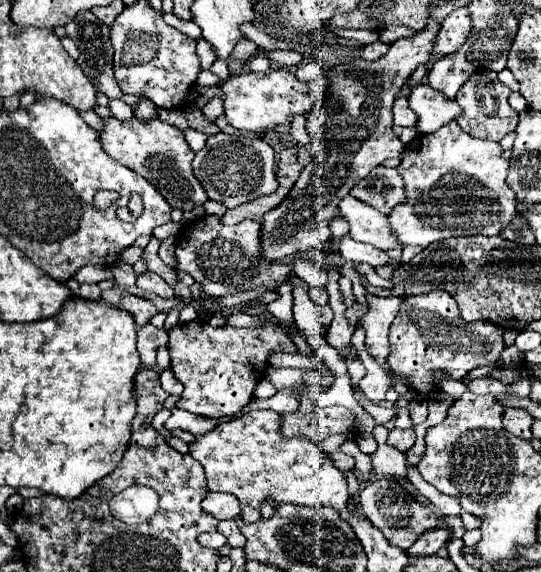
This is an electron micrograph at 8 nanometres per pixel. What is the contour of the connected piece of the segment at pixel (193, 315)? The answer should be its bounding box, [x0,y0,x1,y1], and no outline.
[179,297,198,323]

